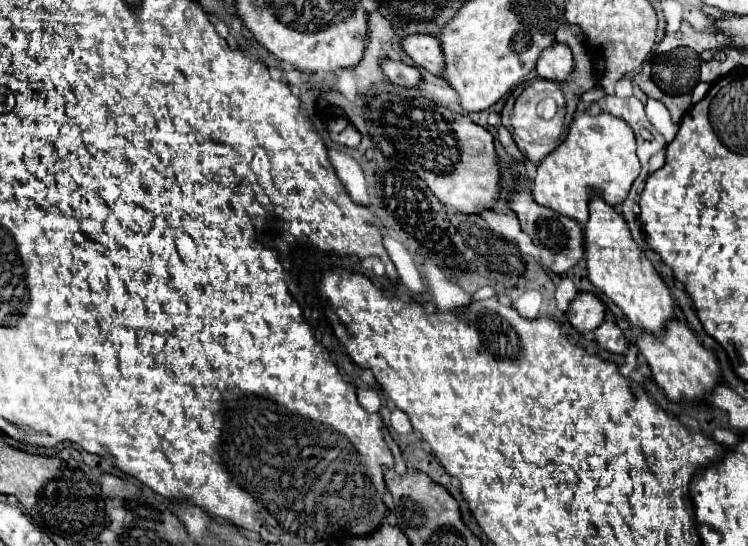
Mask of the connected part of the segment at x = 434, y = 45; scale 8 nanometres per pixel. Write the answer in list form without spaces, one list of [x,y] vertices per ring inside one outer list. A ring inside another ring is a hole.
[[[407,36],[403,38],[403,50],[409,54],[409,58],[425,68],[427,72],[435,76],[443,76],[443,48],[441,42],[433,36]]]

